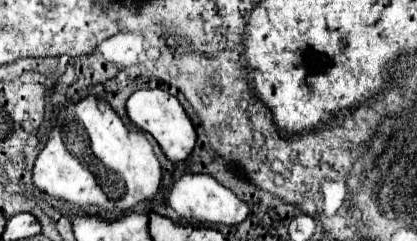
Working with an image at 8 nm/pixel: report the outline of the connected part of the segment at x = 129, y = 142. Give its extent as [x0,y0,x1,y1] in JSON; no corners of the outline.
[32,96,160,218]

